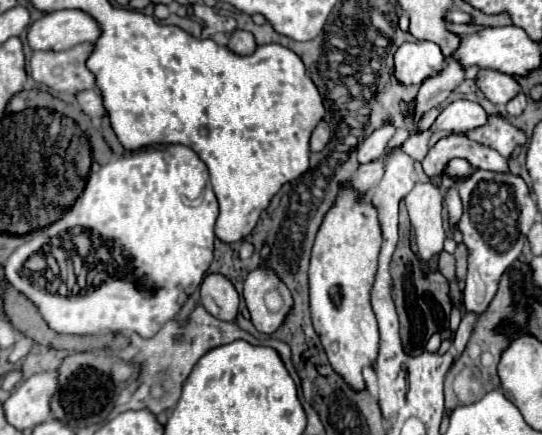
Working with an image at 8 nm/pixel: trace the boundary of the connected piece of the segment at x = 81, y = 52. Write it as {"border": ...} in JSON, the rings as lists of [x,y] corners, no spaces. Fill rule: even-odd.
{"border":[[[80,43],[66,51],[36,51],[30,59],[32,79],[60,93],[76,95],[82,89],[94,89],[94,75],[86,69],[86,57],[92,45]]]}

